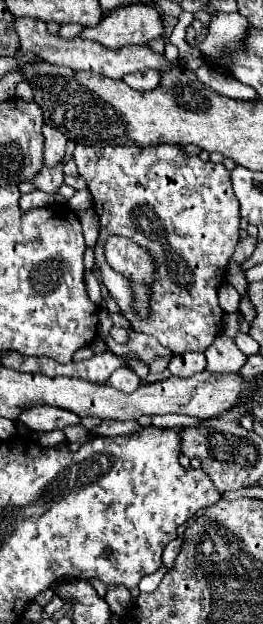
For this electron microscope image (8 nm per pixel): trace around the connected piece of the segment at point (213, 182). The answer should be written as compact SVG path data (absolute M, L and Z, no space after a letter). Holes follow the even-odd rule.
M77 145L73 159L79 169L79 177L85 179L89 193L93 195L93 209L99 215L101 231L95 245L95 267L101 273L101 281L121 309L121 315L129 321L133 331L153 335L163 347L185 353L205 351L221 331L223 311L217 301L217 291L225 281L225 267L239 241L239 203L231 189L229 171L219 163L203 163L199 157L187 155L179 145L149 145L149 147L89 147ZM109 235L121 235L133 239L153 255L157 275L153 282L153 303L149 321L141 321L131 311L129 281L113 271L103 257L103 243Z

